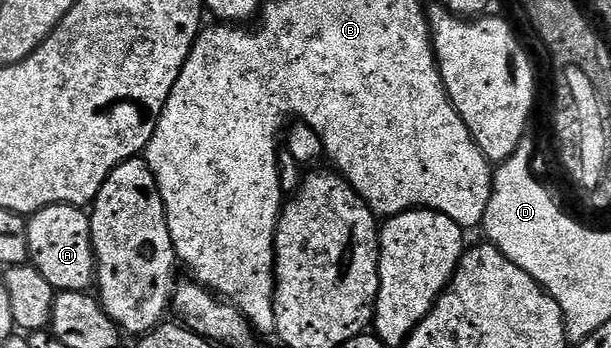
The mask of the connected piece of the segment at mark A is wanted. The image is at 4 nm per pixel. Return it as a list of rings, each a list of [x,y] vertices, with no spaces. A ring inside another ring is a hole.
[[[58,203],[41,209],[27,219],[30,266],[35,267],[53,285],[56,292],[90,292],[97,279],[95,250],[91,240],[91,216],[84,208]]]

